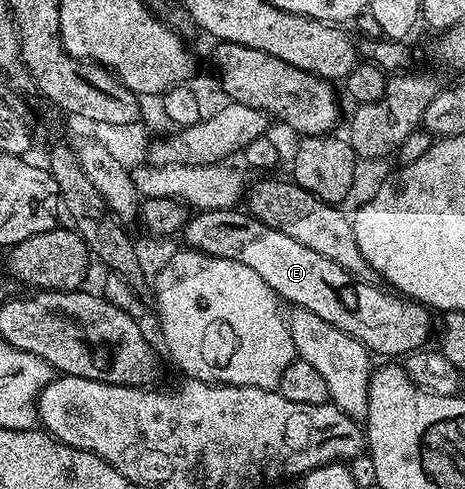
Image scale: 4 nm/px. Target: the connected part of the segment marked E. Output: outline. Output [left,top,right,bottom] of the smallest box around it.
[182,210,433,357]

